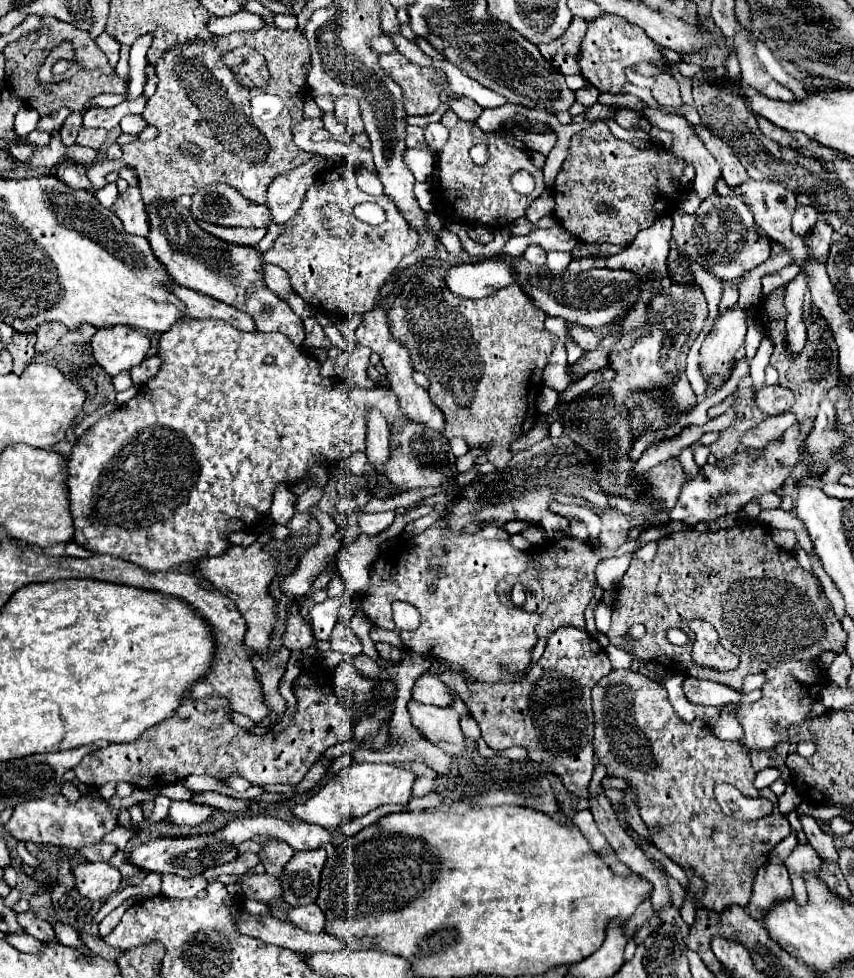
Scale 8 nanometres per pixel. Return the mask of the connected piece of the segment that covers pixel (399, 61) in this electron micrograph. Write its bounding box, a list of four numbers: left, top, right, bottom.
[379,51,449,115]

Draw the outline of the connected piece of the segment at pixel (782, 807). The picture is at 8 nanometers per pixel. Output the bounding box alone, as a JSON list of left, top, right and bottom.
[778,784,802,814]

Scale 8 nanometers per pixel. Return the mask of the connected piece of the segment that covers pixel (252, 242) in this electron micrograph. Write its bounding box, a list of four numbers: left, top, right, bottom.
[199,223,265,247]

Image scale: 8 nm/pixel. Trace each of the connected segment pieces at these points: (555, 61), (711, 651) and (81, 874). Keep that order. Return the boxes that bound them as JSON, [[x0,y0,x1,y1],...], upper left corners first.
[[539,17,587,75],[689,619,739,672],[71,861,121,899]]

